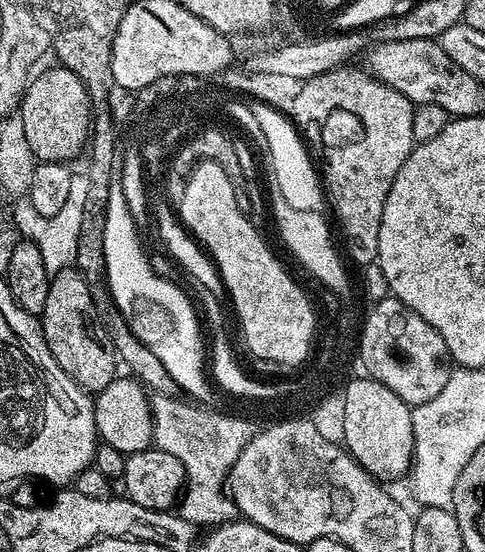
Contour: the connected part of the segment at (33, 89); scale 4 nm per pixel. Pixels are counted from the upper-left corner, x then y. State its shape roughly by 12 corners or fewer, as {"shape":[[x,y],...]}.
{"shape":[[74,72],[37,73],[19,129],[40,162],[90,142],[94,101]]}

